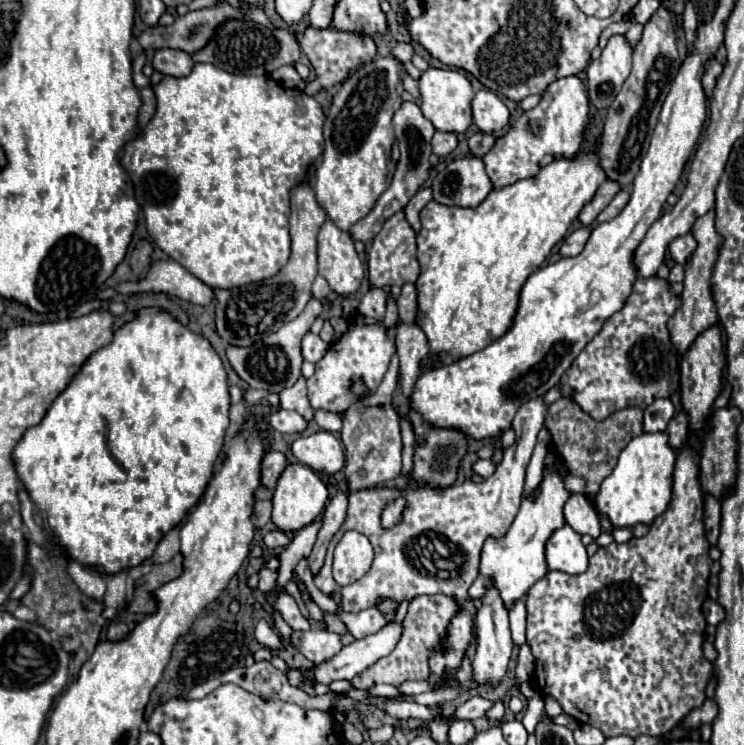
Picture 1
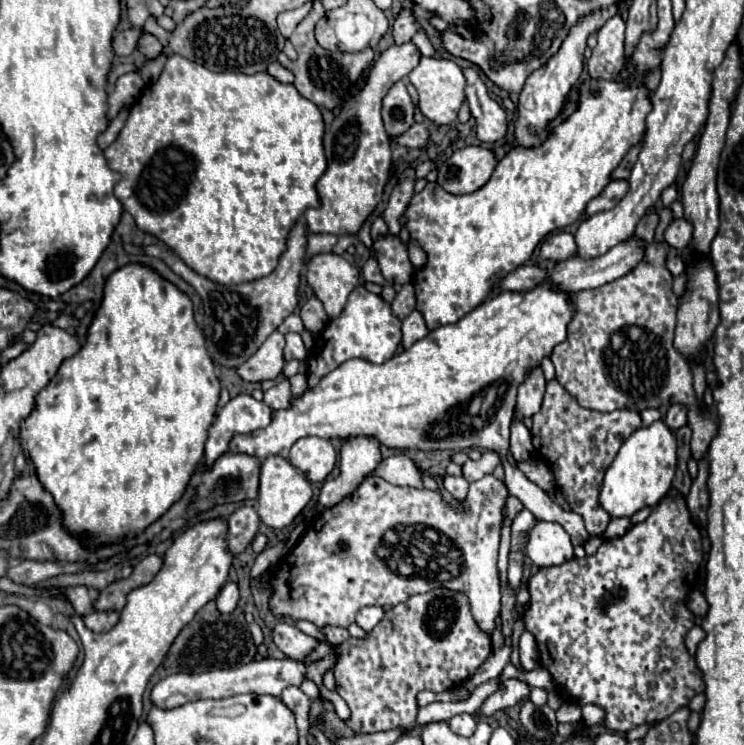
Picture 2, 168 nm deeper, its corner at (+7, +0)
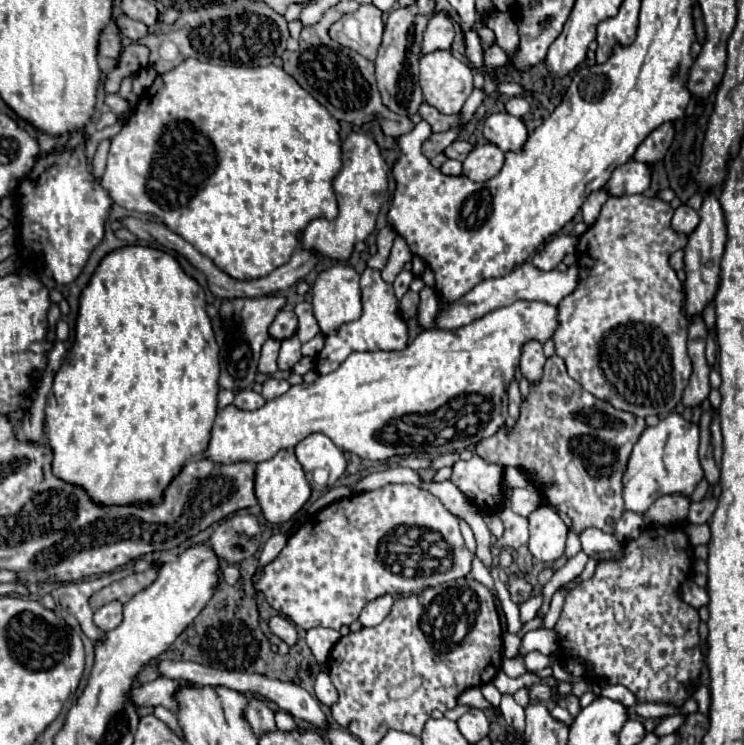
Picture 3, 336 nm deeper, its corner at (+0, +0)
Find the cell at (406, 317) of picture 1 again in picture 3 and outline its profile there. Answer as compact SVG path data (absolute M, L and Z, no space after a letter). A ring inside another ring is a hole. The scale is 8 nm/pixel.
M408 291L408 293L400 299L400 315L402 315L406 321L412 319L412 317L416 317L416 313L418 313L418 303L420 303L418 293Z

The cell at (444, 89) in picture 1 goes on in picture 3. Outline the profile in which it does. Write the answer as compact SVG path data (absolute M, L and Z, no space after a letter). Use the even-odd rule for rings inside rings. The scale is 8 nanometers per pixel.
M438 49L420 59L420 85L426 103L438 111L458 113L468 99L472 85L472 69L458 61L452 51Z

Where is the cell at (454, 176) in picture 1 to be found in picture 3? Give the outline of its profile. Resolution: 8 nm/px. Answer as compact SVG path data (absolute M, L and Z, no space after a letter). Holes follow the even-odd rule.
M486 143L470 151L470 155L464 161L462 175L474 181L486 181L494 177L502 169L502 165L504 165L504 153L496 145Z

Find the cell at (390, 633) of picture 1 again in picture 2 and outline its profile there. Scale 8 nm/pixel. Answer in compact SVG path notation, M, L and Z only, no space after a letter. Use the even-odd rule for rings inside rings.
M331 649L329 655L325 655L323 659L315 659L315 661L295 661L295 659L261 659L261 661L253 661L241 667L231 667L231 669L215 669L215 671L207 671L207 673L195 673L195 675L169 675L163 681L159 681L153 691L151 691L151 701L157 707L163 709L173 709L179 705L185 705L189 701L197 701L197 699L223 699L223 697L231 697L237 693L269 693L269 695L281 695L281 691L289 685L301 685L305 679L311 679L321 695L325 699L331 701L334 705L335 712L342 721L346 722L350 717L350 709L346 702L336 692L325 689L323 685L323 675L327 671L331 671L337 663L337 649Z

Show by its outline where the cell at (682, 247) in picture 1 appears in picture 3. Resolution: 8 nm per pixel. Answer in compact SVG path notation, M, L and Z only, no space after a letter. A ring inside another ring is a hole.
M680 205L680 207L674 211L672 227L674 227L678 233L690 235L698 223L700 223L700 217L698 217L698 213L696 213L692 207Z

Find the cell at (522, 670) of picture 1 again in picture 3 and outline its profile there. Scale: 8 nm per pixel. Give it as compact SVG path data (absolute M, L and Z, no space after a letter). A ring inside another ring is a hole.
M514 489L510 503L512 503L514 513L528 517L530 511L534 511L534 507L540 505L540 497L536 491L530 491L530 489Z

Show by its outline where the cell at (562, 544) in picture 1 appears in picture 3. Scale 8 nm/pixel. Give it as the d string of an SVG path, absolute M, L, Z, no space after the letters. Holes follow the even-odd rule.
M540 505L528 517L528 549L530 553L544 563L552 563L564 555L568 527L562 517L548 505Z

